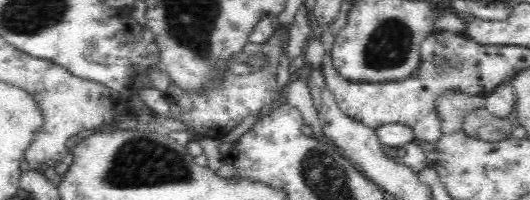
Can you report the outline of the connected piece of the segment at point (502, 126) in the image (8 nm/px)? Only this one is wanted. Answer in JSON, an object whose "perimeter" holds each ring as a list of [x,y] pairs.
{"perimeter":[[[484,106],[475,109],[463,120],[463,131],[467,135],[491,143],[507,139],[513,128],[504,119],[495,118]]]}

